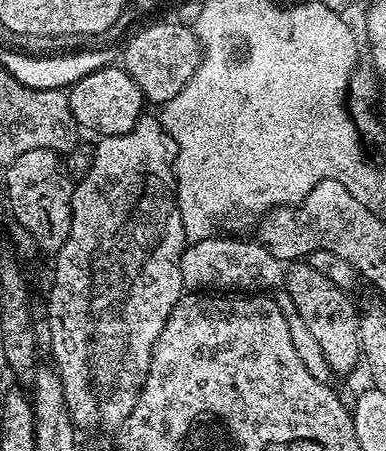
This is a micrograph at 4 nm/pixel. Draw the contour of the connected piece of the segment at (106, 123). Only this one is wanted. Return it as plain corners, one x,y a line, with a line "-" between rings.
110,66
87,74
82,80
72,84
68,89
69,105
73,119
82,129
97,132
98,137
127,134
135,126
135,122
143,115
147,101
135,86
135,82
125,72
124,67

